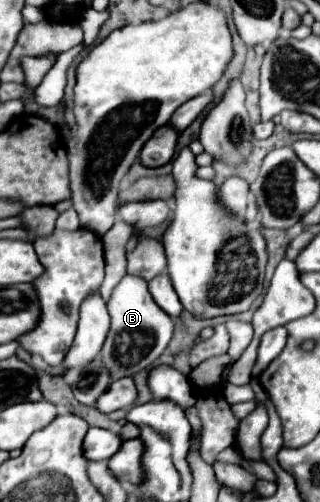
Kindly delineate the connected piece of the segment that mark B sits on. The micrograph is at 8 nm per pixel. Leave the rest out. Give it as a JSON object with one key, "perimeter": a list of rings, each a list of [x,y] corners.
{"perimeter":[[[126,273],[114,287],[108,301],[108,313],[112,317],[112,327],[102,347],[102,361],[106,361],[106,367],[116,379],[148,369],[162,355],[174,335],[174,319],[158,309],[150,297],[146,279],[138,275]]]}

